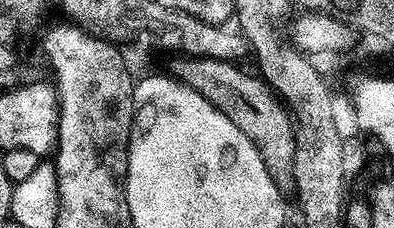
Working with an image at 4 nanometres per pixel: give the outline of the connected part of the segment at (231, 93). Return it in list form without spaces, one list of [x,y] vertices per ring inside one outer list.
[[[186,56],[175,58],[169,69],[170,75],[181,84],[195,88],[221,114],[225,114],[257,146],[261,158],[265,162],[265,170],[269,170],[269,178],[280,190],[287,190],[295,183],[295,122],[286,103],[277,95],[266,80],[258,75],[250,76],[242,72],[235,62],[216,60],[213,57]]]

